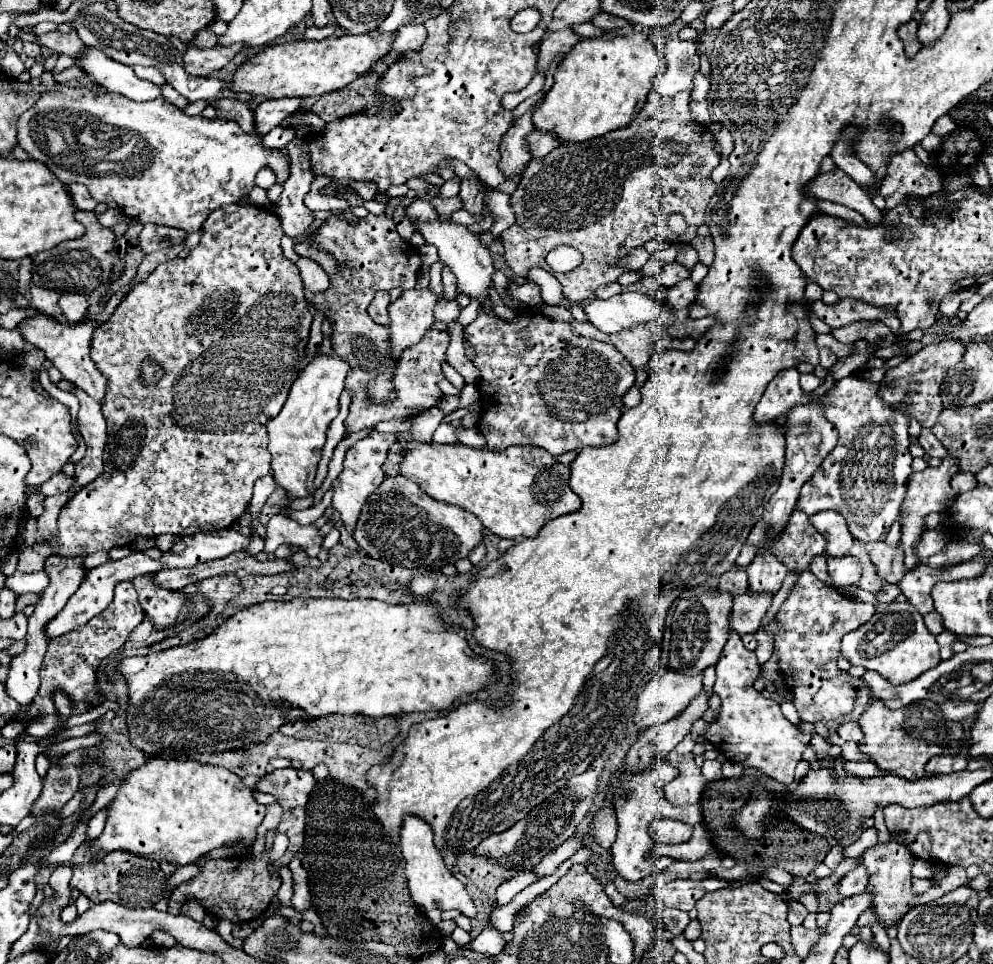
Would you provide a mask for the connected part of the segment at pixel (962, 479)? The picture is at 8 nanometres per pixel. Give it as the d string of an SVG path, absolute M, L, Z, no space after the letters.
M959 473L955 475L955 479L951 479L951 487L955 493L965 493L969 489L973 489L977 485L975 475L973 473Z

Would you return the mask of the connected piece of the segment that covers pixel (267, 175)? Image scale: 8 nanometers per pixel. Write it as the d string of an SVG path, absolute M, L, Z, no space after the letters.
M261 169L255 183L257 183L259 187L263 187L263 189L269 189L275 181L277 181L277 177L275 177L275 173L273 173L271 169Z

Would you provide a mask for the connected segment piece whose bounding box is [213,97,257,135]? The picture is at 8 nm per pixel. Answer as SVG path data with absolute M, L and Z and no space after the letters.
M217 99L213 103L213 107L217 109L217 117L221 119L235 119L239 123L239 127L249 133L249 135L257 135L257 127L255 127L255 117L253 117L253 109L249 107L247 101L239 101L239 99Z

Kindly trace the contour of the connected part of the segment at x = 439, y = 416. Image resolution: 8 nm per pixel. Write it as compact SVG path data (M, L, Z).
M431 407L423 415L417 415L413 419L413 427L411 427L413 441L403 443L403 449L411 449L411 445L421 443L421 441L431 441L431 433L439 427L439 423L443 421L443 417L445 415L443 415L443 411L439 407Z

